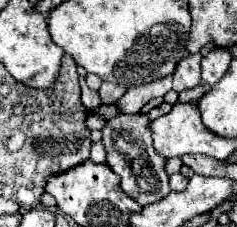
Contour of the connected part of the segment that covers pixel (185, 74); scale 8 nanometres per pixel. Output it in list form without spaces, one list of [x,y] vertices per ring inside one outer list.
[[[192,54],[184,60],[180,60],[180,64],[174,72],[174,90],[176,92],[194,88],[196,84],[202,82],[202,78],[200,78],[200,60],[202,60],[202,54]]]

